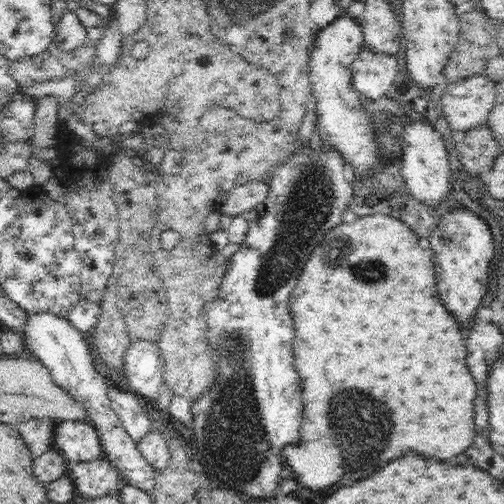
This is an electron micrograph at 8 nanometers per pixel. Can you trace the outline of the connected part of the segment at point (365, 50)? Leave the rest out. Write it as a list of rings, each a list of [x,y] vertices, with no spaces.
[[[365,44],[354,60],[353,84],[364,96],[380,98],[392,86],[396,73],[396,56],[376,53]]]

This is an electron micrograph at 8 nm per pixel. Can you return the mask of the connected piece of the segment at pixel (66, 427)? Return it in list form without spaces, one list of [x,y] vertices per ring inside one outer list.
[[[87,420],[57,422],[54,431],[55,448],[63,455],[69,468],[75,467],[80,463],[93,463],[95,460],[101,459],[103,448],[99,434]]]

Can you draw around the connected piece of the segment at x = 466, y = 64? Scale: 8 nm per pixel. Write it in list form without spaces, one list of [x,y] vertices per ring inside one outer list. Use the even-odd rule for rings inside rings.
[[[479,8],[458,13],[457,19],[460,27],[459,43],[450,54],[445,68],[446,79],[452,83],[482,74],[491,58],[501,53],[501,48],[498,46],[501,25],[499,21],[486,16],[486,13]]]

